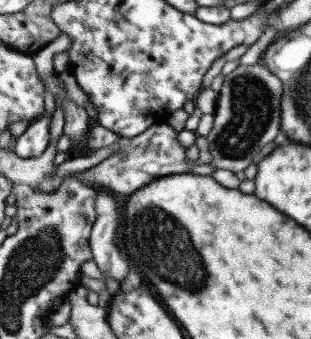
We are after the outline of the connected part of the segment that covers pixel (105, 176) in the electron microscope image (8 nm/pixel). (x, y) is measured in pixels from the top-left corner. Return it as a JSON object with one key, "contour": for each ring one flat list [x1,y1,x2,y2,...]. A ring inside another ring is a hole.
{"contour":[[166,123,149,126,143,133,130,138,106,160,100,161,99,165,65,177,73,177,95,190,104,189,112,194,132,194,153,180,166,175,182,174,194,167,194,161,185,158,186,149,179,147,175,141,176,136,177,133]]}

